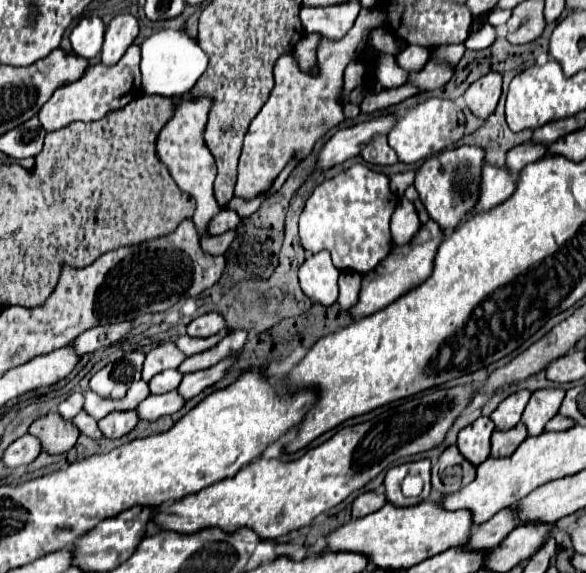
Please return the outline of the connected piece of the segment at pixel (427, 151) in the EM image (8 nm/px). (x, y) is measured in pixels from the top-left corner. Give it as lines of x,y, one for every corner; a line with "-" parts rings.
429,98
417,106
413,106
387,134
389,146
397,152
399,162
413,164
419,160
425,160
427,156
441,152
447,146
453,146
461,136
465,128
465,116
461,108
453,100
443,98

